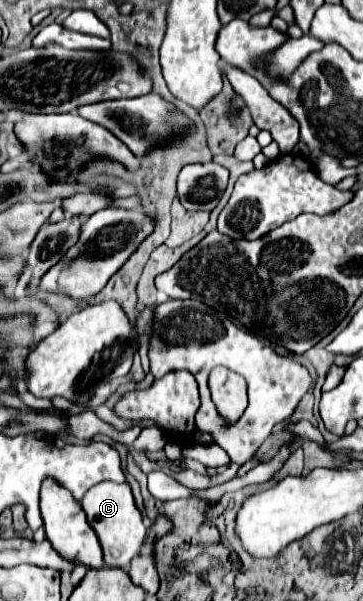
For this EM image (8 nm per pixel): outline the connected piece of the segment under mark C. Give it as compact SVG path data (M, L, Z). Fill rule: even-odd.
M98 483L82 497L82 509L88 515L90 527L100 539L104 551L104 563L108 567L130 567L134 555L142 553L142 543L146 541L146 527L142 523L142 513L134 505L134 497L128 483Z

